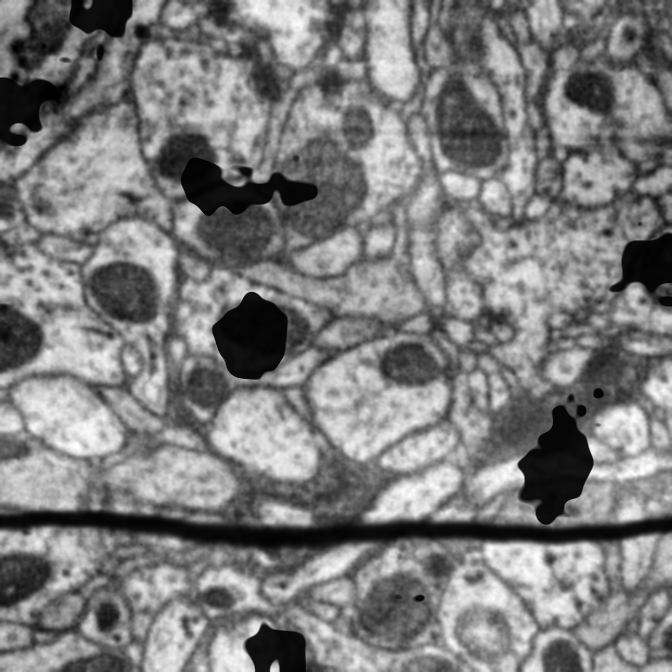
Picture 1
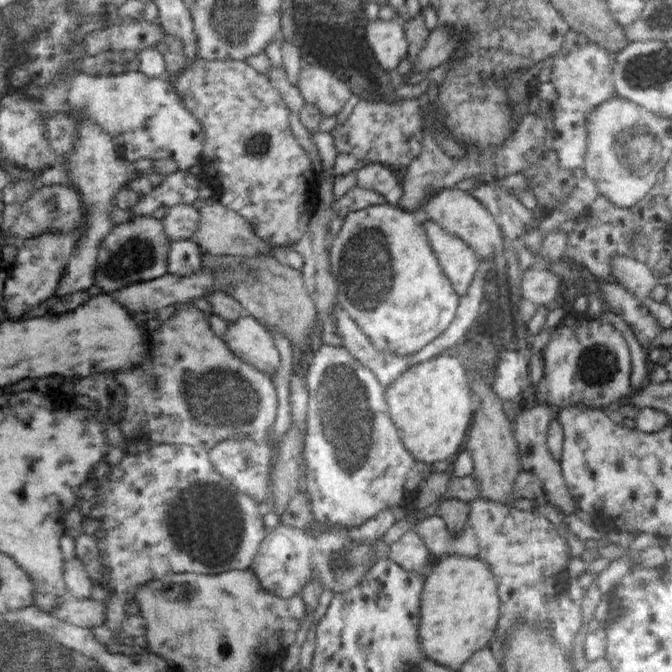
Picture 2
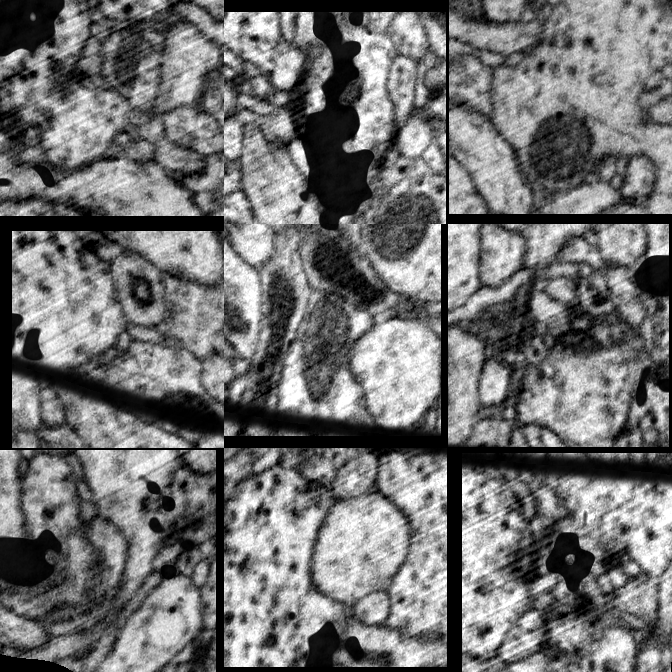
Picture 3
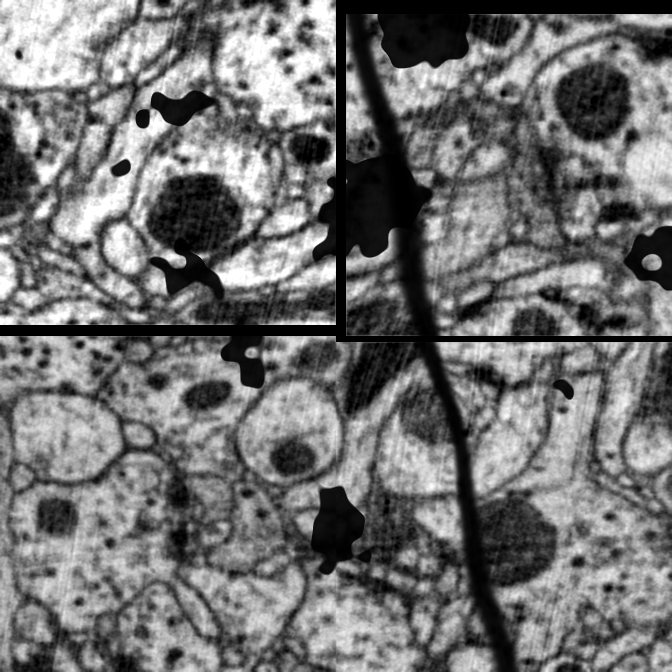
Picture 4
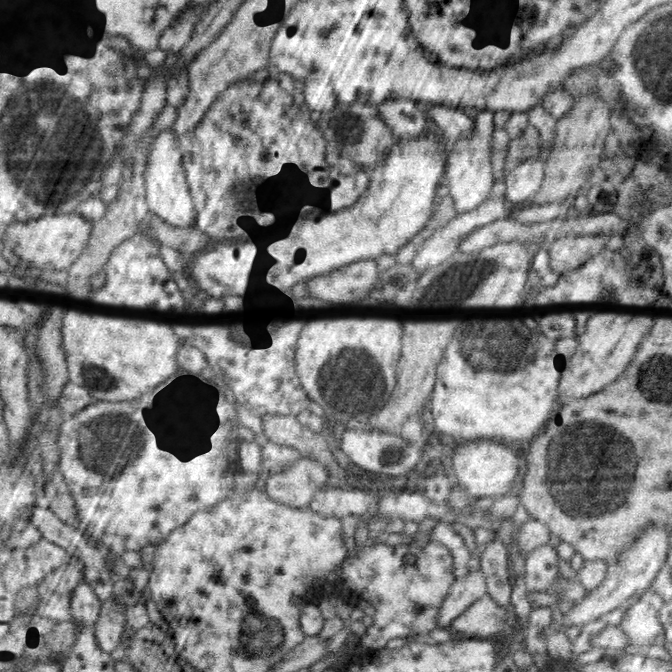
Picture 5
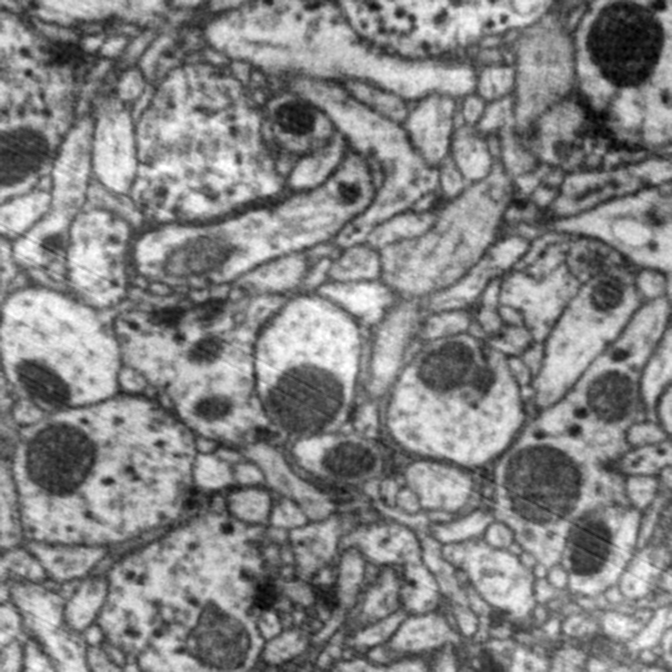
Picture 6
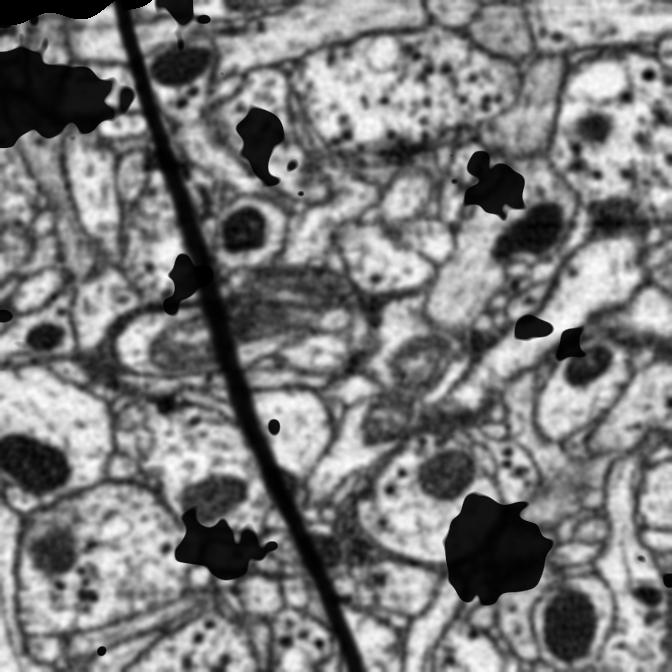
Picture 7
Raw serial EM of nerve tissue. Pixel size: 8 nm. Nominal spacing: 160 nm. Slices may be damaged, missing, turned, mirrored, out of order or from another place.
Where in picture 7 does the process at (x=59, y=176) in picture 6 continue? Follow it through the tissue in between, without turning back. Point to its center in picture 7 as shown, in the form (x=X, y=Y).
(x=48, y=333)

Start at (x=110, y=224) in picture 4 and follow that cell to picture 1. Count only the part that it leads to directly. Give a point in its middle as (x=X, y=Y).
(x=133, y=273)

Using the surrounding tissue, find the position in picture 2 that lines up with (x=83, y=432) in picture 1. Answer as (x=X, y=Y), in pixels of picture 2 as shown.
(x=478, y=585)

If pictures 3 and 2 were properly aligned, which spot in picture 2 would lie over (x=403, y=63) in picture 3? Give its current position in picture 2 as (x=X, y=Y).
(x=313, y=102)

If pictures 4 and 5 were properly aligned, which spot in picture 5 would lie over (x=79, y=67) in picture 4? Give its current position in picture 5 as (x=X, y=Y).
(x=142, y=25)

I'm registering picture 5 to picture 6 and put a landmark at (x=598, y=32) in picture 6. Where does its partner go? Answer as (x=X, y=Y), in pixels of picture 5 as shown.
(x=648, y=52)

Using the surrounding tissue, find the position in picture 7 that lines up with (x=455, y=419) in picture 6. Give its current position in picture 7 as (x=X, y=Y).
(x=422, y=508)

